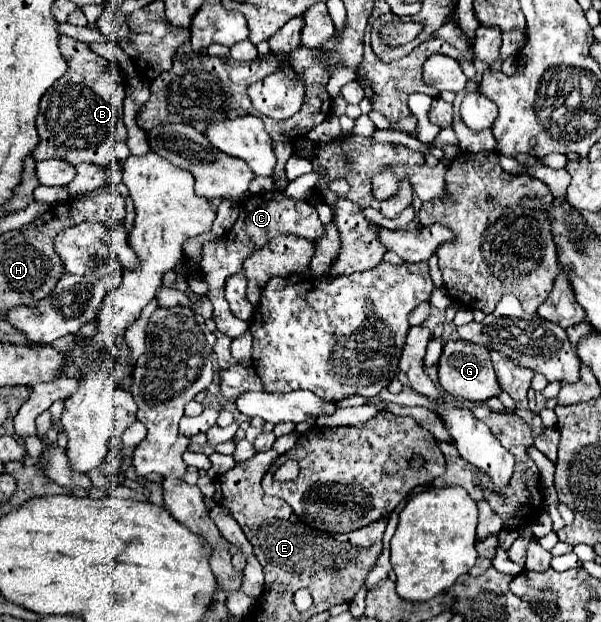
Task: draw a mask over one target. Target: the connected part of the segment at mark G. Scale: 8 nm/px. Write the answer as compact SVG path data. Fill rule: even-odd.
M447 341L445 343L443 355L439 359L439 383L453 397L473 401L473 403L483 403L501 393L487 347L479 347L477 343L473 345L467 341Z

